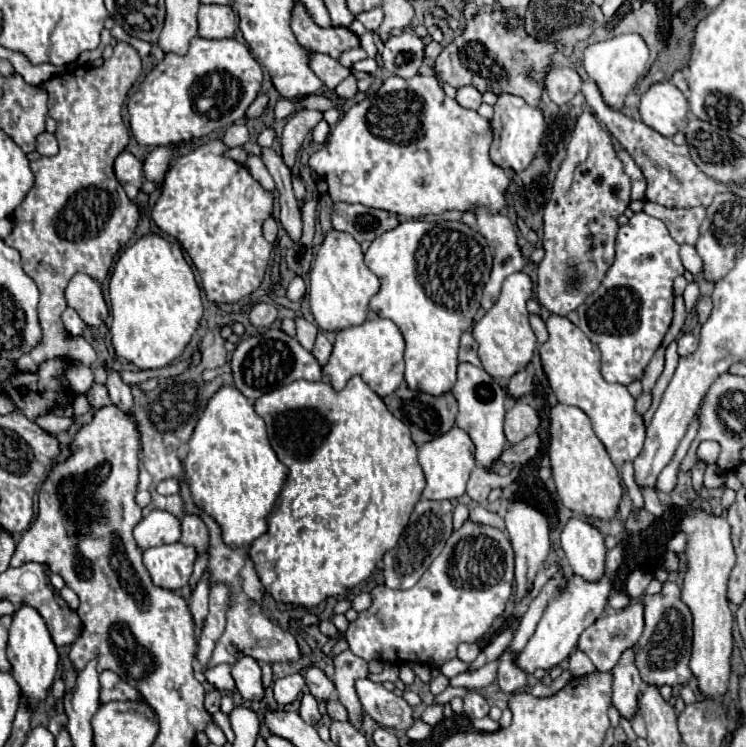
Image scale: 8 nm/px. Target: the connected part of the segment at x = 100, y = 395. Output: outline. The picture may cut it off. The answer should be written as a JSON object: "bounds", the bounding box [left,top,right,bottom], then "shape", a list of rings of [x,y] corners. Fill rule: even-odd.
{"bounds":[86,383,110,409],"shape":[[[94,383],[94,385],[86,391],[86,397],[88,397],[88,403],[90,403],[94,409],[100,409],[100,407],[110,405],[110,397],[108,397],[106,385]]]}

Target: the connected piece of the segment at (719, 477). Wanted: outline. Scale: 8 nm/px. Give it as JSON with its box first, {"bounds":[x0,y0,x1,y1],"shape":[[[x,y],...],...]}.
{"bounds":[704,467,726,489],"shape":[[[706,467],[706,473],[704,473],[704,487],[706,489],[722,487],[724,483],[726,483],[726,477],[724,477],[724,473],[720,473],[718,467]]]}

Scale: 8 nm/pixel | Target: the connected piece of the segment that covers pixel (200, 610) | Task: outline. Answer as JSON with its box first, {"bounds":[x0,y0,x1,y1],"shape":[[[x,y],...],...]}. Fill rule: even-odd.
{"bounds":[188,573,210,629],"shape":[[[204,573],[202,581],[200,581],[198,587],[194,589],[192,599],[190,599],[190,603],[188,603],[190,613],[192,613],[192,619],[194,619],[194,623],[196,623],[198,629],[202,629],[204,619],[206,619],[206,615],[208,615],[208,591],[210,591],[210,579],[208,579],[208,575]]]}

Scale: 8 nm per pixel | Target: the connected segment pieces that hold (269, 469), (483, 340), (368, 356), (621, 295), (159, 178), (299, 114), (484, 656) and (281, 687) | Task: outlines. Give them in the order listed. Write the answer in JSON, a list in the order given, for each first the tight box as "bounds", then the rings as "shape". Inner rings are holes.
[{"bounds":[184,385,286,547],"shape":[[[224,385],[206,405],[196,429],[188,441],[188,455],[184,457],[184,473],[188,477],[188,487],[192,493],[192,501],[198,509],[210,515],[222,529],[222,539],[228,547],[250,547],[254,539],[262,537],[268,531],[268,515],[282,491],[286,481],[286,465],[280,463],[274,449],[270,447],[266,435],[266,423],[260,415],[256,415],[252,403],[230,385]]]},{"bounds":[474,273,536,379],"shape":[[[514,273],[504,281],[502,293],[494,307],[474,323],[474,339],[478,343],[478,357],[482,361],[482,369],[492,379],[510,379],[514,373],[522,371],[526,363],[532,361],[536,351],[536,335],[528,325],[526,301],[532,297],[532,281],[526,273]]]},{"bounds":[322,319,404,397],"shape":[[[370,319],[362,325],[338,331],[332,355],[322,367],[330,377],[330,385],[340,391],[350,377],[360,375],[380,397],[392,395],[404,381],[404,337],[390,319]]]},{"bounds":[578,211,684,385],"shape":[[[644,211],[634,213],[618,231],[616,257],[602,285],[578,307],[578,327],[598,345],[602,353],[602,377],[608,383],[628,385],[642,379],[644,367],[660,347],[672,323],[672,281],[684,273],[678,249],[680,245],[670,237],[660,219]]]},{"bounds":[144,147,172,185],"shape":[[[156,147],[146,159],[144,159],[144,177],[156,185],[162,185],[164,175],[168,171],[172,151],[170,147]]]},{"bounds":[282,111,322,167],"shape":[[[296,111],[288,119],[288,123],[284,127],[284,135],[282,135],[282,157],[284,157],[288,167],[294,165],[296,153],[306,137],[306,133],[310,129],[314,129],[320,121],[322,121],[320,111]]]},{"bounds":[472,627,512,669],"shape":[[[508,627],[508,629],[504,629],[480,655],[478,655],[478,659],[472,663],[472,669],[478,669],[478,667],[482,667],[482,665],[486,665],[488,661],[494,661],[494,659],[498,659],[500,657],[500,653],[508,647],[508,643],[510,643],[510,637],[512,637],[512,629]]]},{"bounds":[274,673,306,705],"shape":[[[294,673],[294,675],[288,675],[288,677],[276,681],[276,685],[274,685],[274,699],[276,699],[280,705],[288,705],[288,703],[294,701],[304,689],[306,689],[304,677],[302,677],[300,673]]]}]

